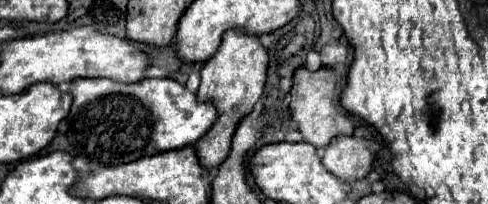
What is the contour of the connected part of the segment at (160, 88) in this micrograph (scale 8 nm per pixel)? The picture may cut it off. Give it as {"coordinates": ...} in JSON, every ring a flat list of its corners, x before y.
{"coordinates":[[74,79,68,93,74,99,68,115,68,141,76,157,84,157,94,165,122,165,146,155,182,149,196,143,216,119,216,109,210,103,200,103,196,95,174,79,142,79,130,85,116,83,112,79]]}

